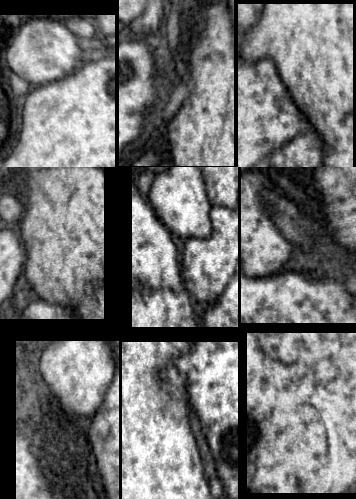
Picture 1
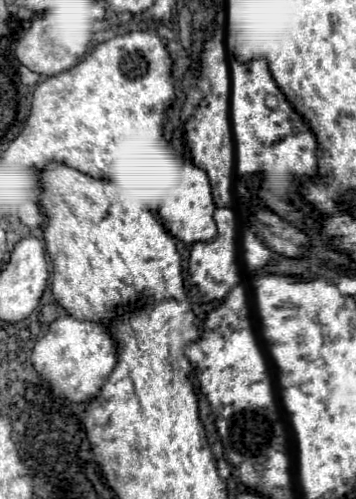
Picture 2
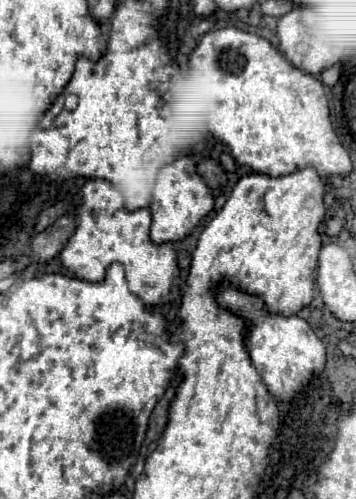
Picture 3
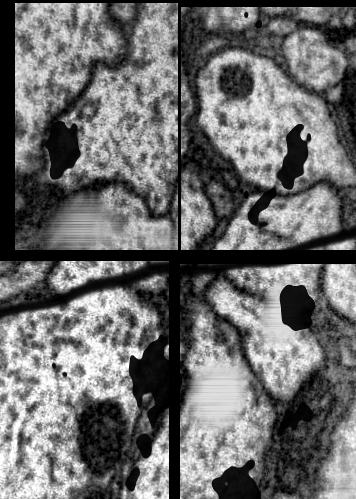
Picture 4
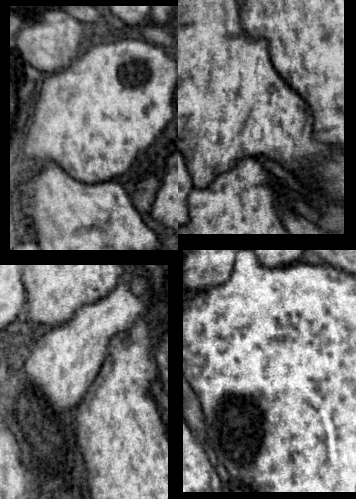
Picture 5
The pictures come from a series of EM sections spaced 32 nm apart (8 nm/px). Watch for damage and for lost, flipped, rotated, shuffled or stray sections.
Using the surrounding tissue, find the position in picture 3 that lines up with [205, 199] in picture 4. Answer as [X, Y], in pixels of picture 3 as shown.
[200, 182]

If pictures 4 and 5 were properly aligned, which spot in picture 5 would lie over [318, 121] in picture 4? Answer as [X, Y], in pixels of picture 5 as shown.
[52, 103]

